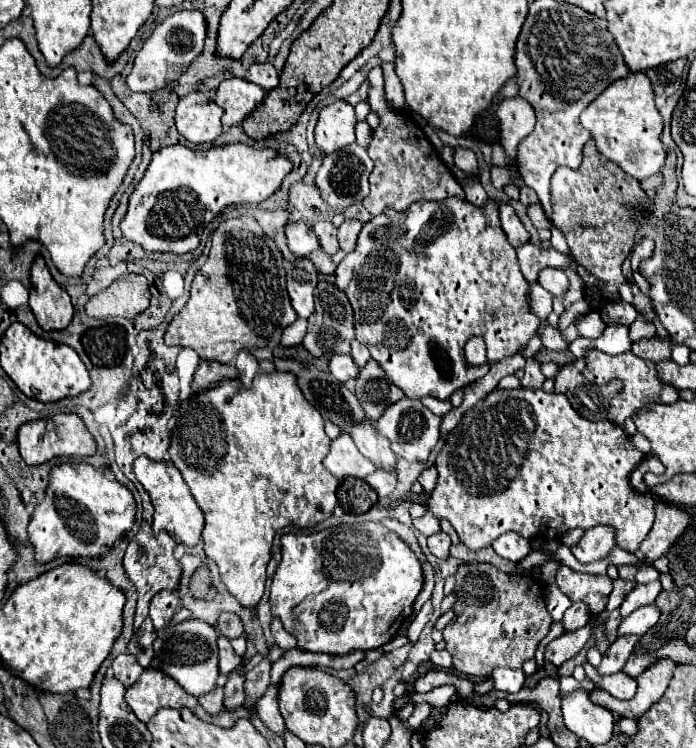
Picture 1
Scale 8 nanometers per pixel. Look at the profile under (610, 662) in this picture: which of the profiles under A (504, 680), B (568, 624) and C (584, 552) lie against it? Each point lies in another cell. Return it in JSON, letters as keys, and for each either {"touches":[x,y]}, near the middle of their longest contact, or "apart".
{"A":"apart","B":"apart","C":"apart"}

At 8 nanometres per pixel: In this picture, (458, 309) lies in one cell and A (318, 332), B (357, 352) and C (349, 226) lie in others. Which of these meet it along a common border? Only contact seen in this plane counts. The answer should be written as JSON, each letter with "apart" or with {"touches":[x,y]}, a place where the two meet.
{"A":{"touches":[350,306]},"B":{"touches":[365,346]},"C":{"touches":[356,240]}}

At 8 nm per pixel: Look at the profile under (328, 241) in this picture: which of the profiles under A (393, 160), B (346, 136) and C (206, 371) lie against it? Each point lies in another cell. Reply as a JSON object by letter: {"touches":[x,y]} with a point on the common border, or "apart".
{"A":"apart","B":"apart","C":"apart"}

